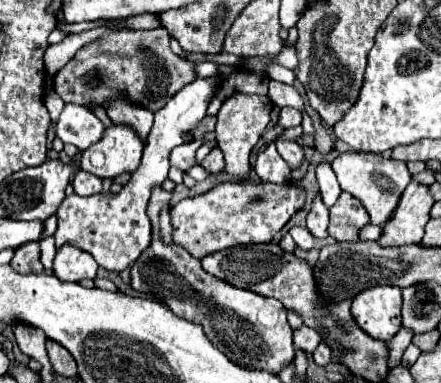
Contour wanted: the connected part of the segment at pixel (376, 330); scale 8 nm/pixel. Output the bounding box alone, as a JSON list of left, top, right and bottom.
[352,286,402,340]

